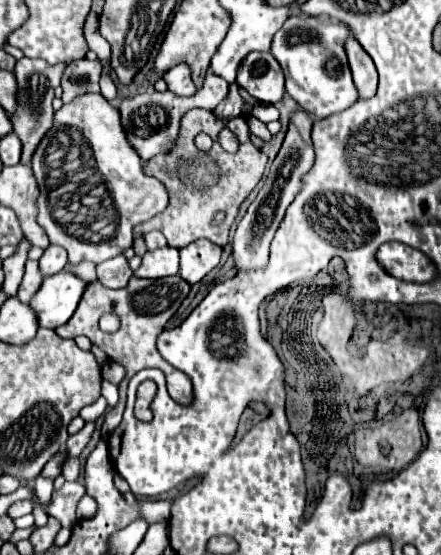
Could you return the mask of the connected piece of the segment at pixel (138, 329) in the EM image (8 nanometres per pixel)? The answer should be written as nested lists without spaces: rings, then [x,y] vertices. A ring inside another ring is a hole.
[[[172,275],[172,277],[164,277],[164,279],[138,279],[138,277],[132,277],[130,283],[124,289],[108,289],[108,287],[100,285],[98,281],[94,281],[94,283],[88,283],[74,317],[70,317],[70,321],[66,325],[60,325],[56,329],[56,333],[60,337],[64,337],[64,339],[74,339],[78,335],[86,335],[92,343],[100,345],[108,353],[108,357],[112,361],[118,361],[120,365],[126,367],[126,377],[120,383],[120,401],[118,401],[116,407],[112,407],[106,413],[106,419],[104,419],[100,430],[103,438],[108,438],[114,429],[120,425],[124,405],[126,405],[128,381],[140,369],[146,369],[146,367],[162,369],[166,378],[167,390],[170,391],[170,397],[176,403],[182,403],[182,405],[188,405],[192,401],[192,383],[190,383],[190,379],[182,371],[168,365],[162,359],[162,355],[158,353],[158,349],[156,349],[158,333],[164,329],[168,319],[176,313],[180,303],[186,299],[188,291],[190,291],[190,285],[180,275]],[[104,313],[114,313],[114,315],[120,317],[120,329],[116,333],[100,331],[98,321],[100,321],[100,317]]]

